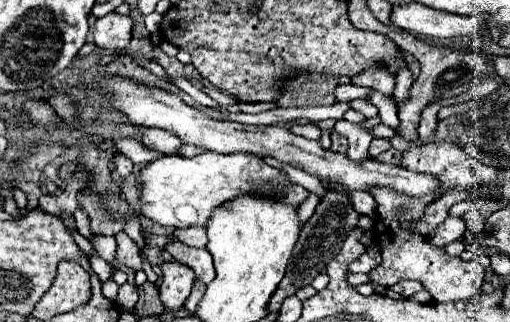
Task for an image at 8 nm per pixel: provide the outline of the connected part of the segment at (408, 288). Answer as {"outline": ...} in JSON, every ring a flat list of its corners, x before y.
{"outline":[[400,281,400,283,396,283,396,285,392,285,390,287,392,291,396,291,396,293,400,293,402,297,412,297,414,293,418,293,418,291,422,291,422,285,418,283,418,281]]}

